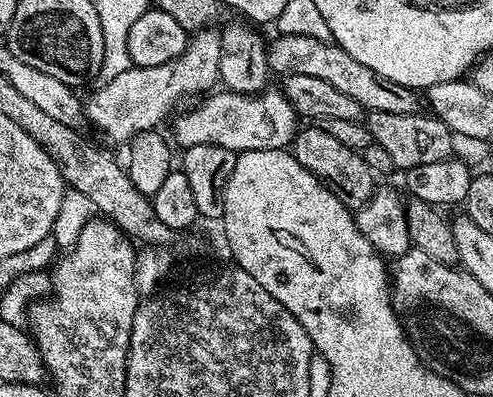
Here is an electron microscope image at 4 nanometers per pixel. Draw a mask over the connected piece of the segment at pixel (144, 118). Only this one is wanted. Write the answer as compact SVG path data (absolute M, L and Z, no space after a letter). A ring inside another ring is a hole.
M203 28L189 36L186 51L180 57L159 67L131 66L107 83L84 103L84 115L91 119L104 134L116 142L125 144L138 131L153 131L158 122L189 95L201 96L215 88L219 82L220 34L213 28Z

